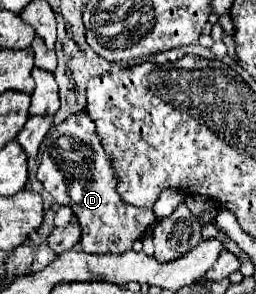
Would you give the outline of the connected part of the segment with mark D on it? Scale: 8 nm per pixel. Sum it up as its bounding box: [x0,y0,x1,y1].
[37,113,155,253]

